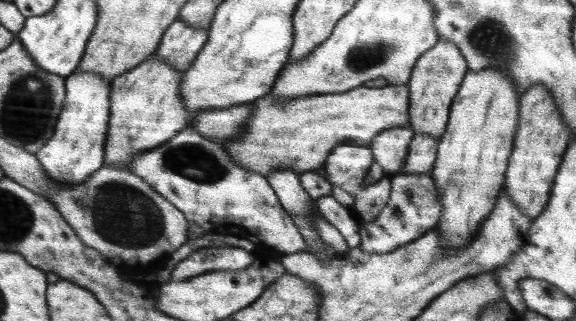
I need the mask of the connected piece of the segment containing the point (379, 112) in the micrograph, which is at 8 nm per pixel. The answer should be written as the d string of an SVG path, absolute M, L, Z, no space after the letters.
M408 83L382 88L355 88L345 94L301 96L293 100L277 100L265 95L254 100L257 110L248 119L243 138L225 142L223 146L232 160L267 177L277 169L293 169L298 173L323 168L329 152L339 144L365 144L375 140L379 132L411 126L411 89Z

